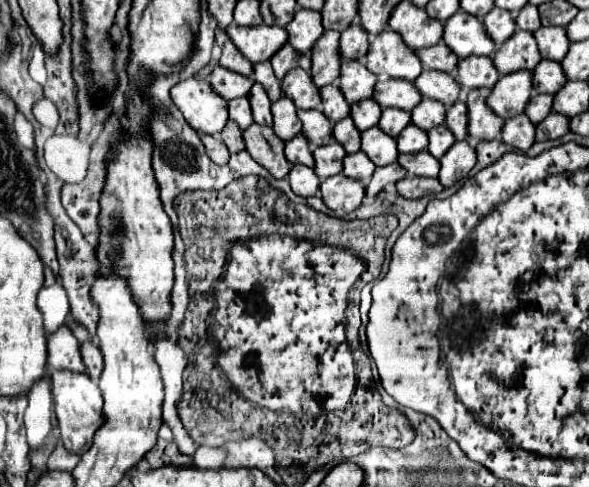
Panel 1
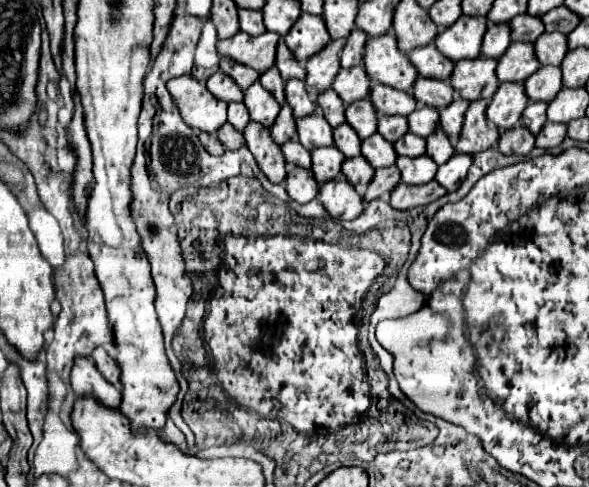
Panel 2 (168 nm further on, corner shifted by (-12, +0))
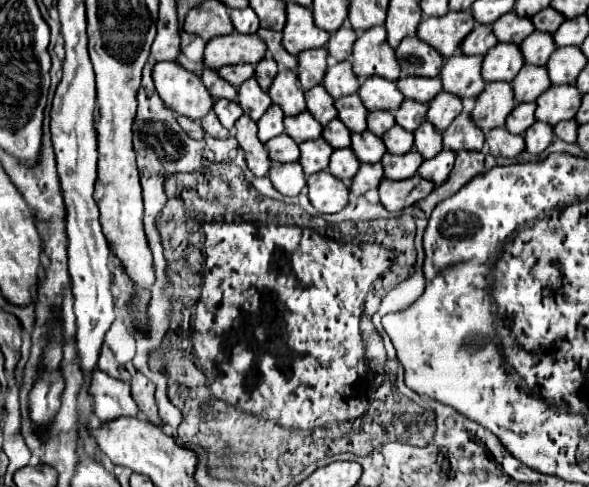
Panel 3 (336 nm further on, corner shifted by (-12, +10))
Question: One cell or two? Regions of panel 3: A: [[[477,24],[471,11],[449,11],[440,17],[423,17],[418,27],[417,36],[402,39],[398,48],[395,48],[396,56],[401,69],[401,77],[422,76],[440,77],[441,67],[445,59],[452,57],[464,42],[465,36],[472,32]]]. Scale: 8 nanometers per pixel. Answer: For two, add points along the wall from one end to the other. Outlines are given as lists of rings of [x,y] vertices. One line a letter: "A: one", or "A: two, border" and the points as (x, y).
A: two, border (416, 37), (429, 43), (445, 58)

